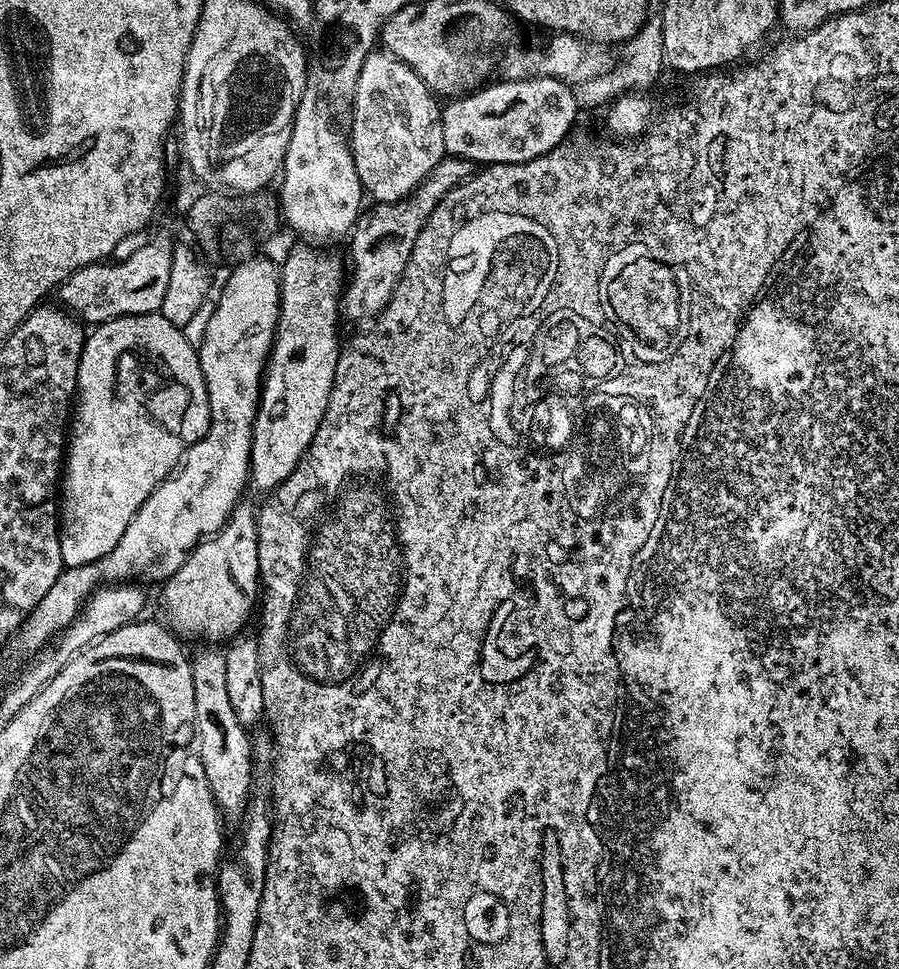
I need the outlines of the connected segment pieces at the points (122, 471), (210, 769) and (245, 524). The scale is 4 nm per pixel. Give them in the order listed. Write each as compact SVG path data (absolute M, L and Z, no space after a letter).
M161 311L147 312L141 316L119 316L107 320L104 324L95 325L87 333L84 349L80 355L80 365L76 375L76 391L74 393L74 411L70 416L70 431L66 436L66 455L62 460L62 503L58 508L58 527L60 529L60 563L64 568L77 568L83 564L92 564L100 560L126 534L126 526L130 526L130 518L142 506L172 469L179 464L182 454L194 442L198 442L206 434L210 422L210 406L206 394L206 382L202 378L200 353L190 341L184 337L185 329L168 322Z
M200 646L195 653L191 653L190 659L192 661L192 677L194 678L194 714L196 715L196 734L194 737L195 743L198 745L198 755L202 762L202 770L206 770L206 782L210 782L210 790L212 791L212 799L216 801L217 808L220 809L221 817L225 821L236 820L239 821L243 817L244 813L248 811L250 803L250 797L252 792L252 746L248 742L248 736L250 736L249 729L245 728L242 722L238 722L238 714L234 714L234 706L230 706L230 698L226 691L226 658L224 652L221 649L216 649L216 646Z
M240 502L230 514L230 518L216 532L216 535L201 540L196 549L188 555L186 562L169 580L163 581L164 612L168 615L167 627L176 633L177 637L189 636L196 642L227 641L245 631L244 623L248 620L248 611L252 602L257 601L258 585L260 584L260 567L258 566L258 542L256 541L257 505Z

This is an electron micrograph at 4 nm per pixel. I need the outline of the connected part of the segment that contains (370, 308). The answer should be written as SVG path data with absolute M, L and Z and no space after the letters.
M445 158L422 178L415 192L411 192L405 200L397 204L373 203L373 208L365 207L353 224L346 252L346 283L340 298L340 310L345 321L368 320L379 316L380 311L388 305L393 290L398 286L402 274L406 270L406 262L410 262L410 254L414 250L414 242L418 242L418 234L427 222L428 216L434 214L438 202L463 184L473 175L473 161L463 158Z

